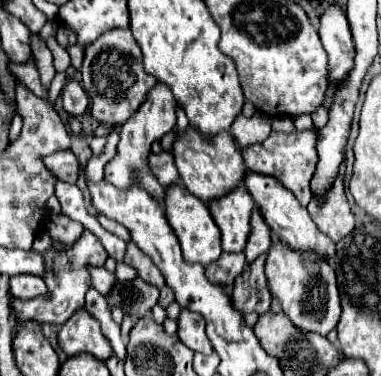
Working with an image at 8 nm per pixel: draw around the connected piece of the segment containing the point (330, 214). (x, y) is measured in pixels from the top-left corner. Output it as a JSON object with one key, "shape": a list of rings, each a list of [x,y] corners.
{"shape":[[[341,166],[339,178],[335,180],[333,188],[329,190],[329,196],[325,198],[323,206],[317,206],[315,200],[307,206],[307,210],[313,218],[313,222],[317,224],[317,228],[323,234],[331,236],[331,240],[335,240],[335,242],[349,236],[355,228],[355,218],[349,210],[345,190],[343,190],[343,172],[345,172],[345,166]]]}

